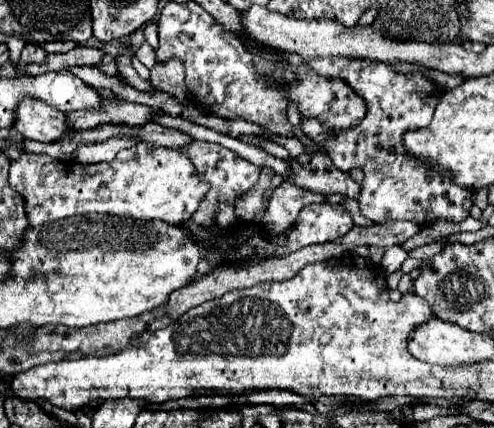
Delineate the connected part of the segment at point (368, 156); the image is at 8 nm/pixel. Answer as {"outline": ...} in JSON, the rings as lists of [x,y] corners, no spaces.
{"outline":[[[317,57],[307,59],[305,65],[313,69],[317,75],[329,79],[343,79],[367,105],[367,113],[359,125],[333,131],[319,125],[315,117],[307,117],[301,121],[303,133],[317,145],[325,149],[335,165],[361,167],[365,173],[365,187],[361,187],[359,209],[373,223],[383,223],[385,219],[405,219],[417,223],[421,229],[431,227],[433,221],[451,221],[461,223],[469,217],[471,209],[471,191],[449,183],[449,179],[441,179],[439,175],[429,175],[429,171],[421,171],[409,155],[405,157],[401,147],[401,135],[407,129],[425,127],[435,111],[437,93],[441,91],[425,79],[421,73],[397,73],[393,67],[385,63],[367,63],[367,61],[351,61],[347,57]]]}

